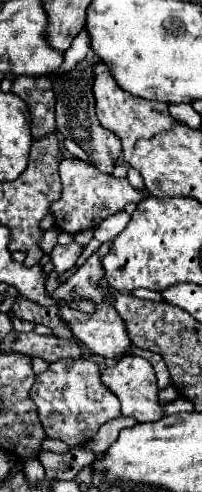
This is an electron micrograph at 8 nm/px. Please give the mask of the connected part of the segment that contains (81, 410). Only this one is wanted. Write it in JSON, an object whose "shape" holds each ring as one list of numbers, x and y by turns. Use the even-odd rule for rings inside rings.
{"shape":[[62,359,36,375,30,397,38,407,38,419,48,437,74,447,76,441,90,441,102,423,120,417,120,401,104,387,100,367,88,359]]}

